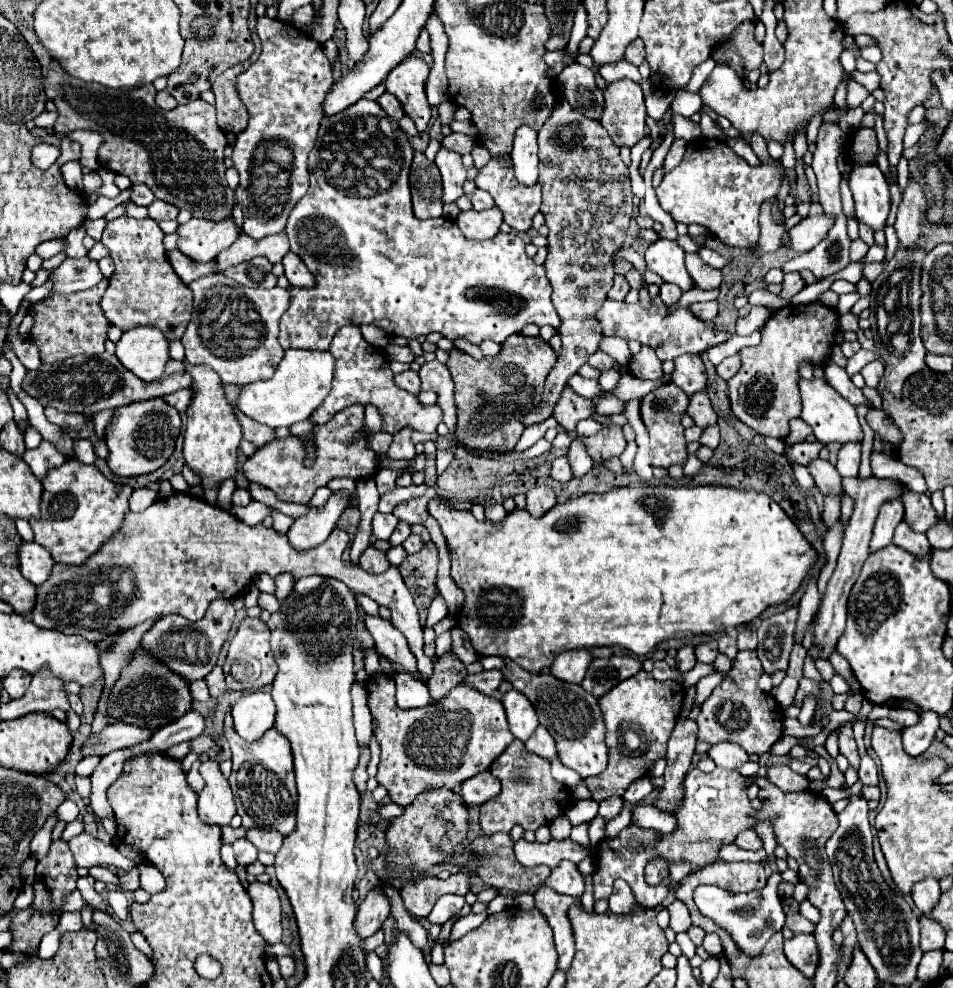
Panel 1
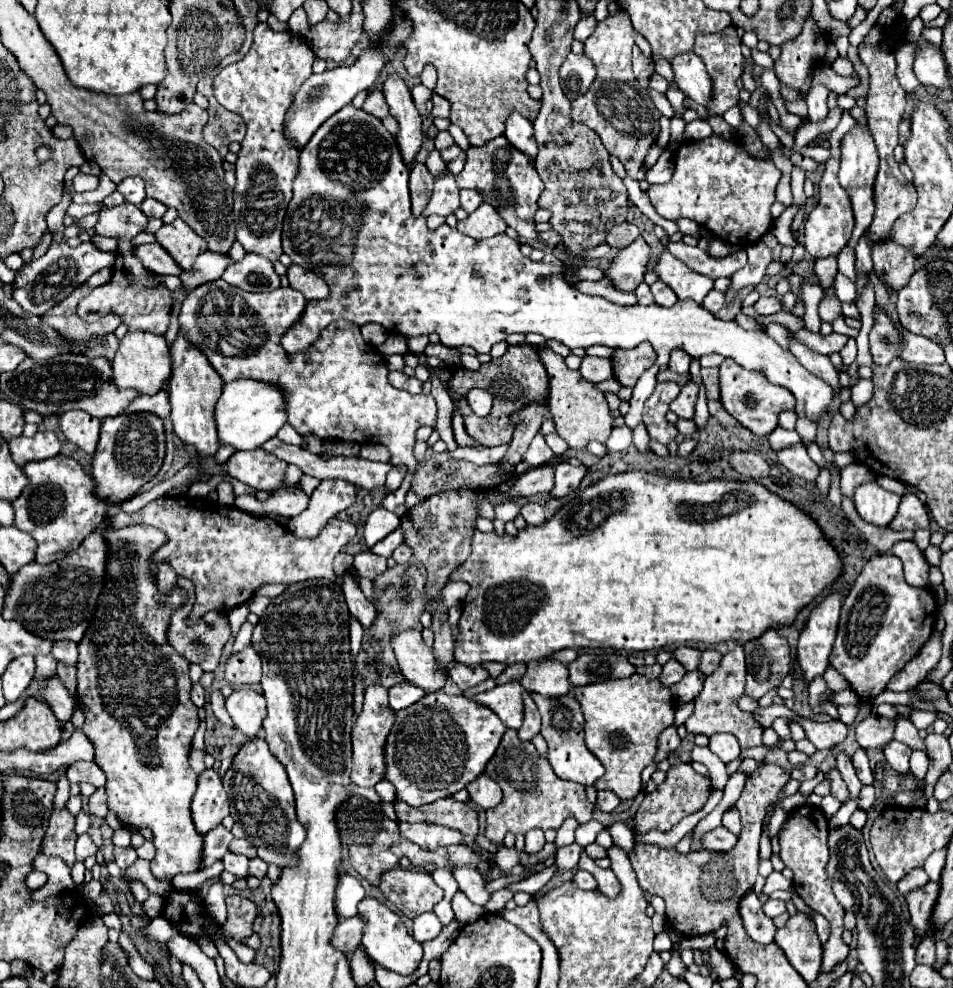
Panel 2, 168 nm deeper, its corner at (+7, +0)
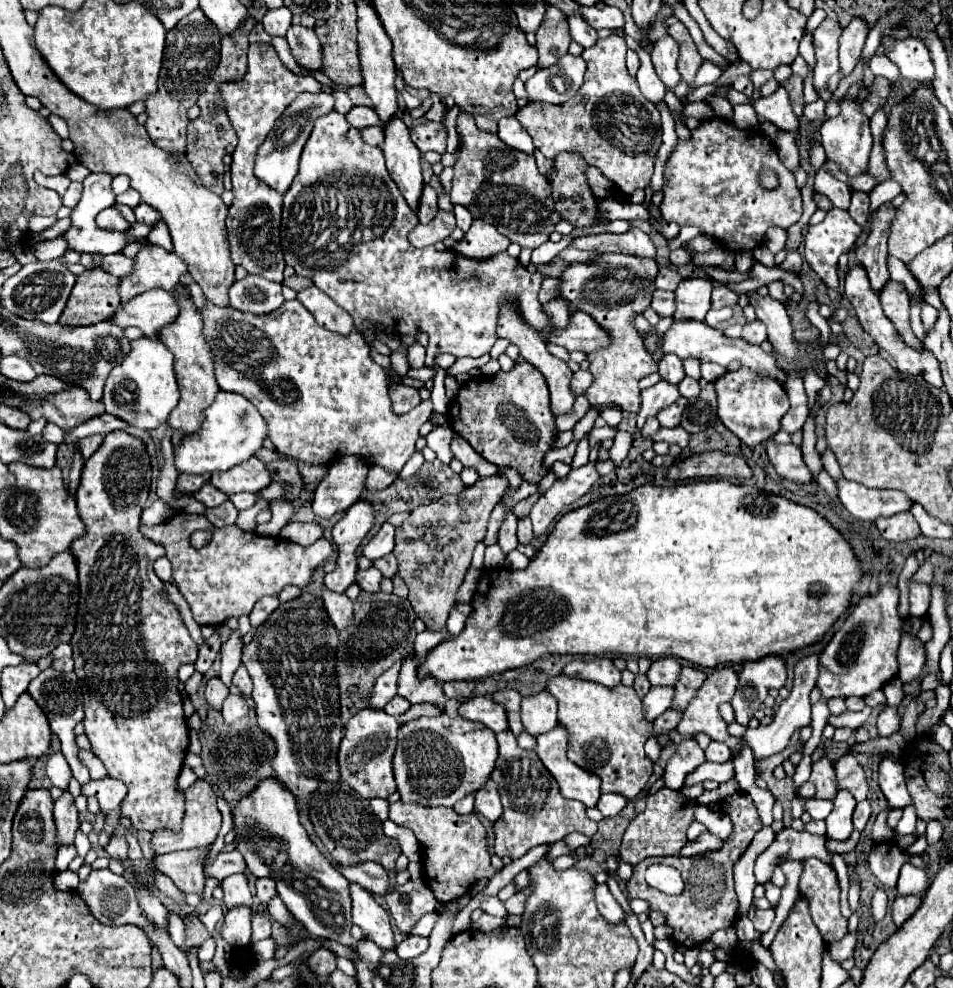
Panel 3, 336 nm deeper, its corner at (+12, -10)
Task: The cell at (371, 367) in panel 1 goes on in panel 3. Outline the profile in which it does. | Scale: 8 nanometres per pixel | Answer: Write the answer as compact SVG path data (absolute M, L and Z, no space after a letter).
M205 300L199 314L203 318L203 336L215 358L219 388L225 392L237 392L257 406L269 424L269 438L277 452L309 464L331 464L339 456L355 454L367 464L377 464L395 472L399 472L415 452L419 428L429 420L433 404L431 400L421 400L421 404L407 414L395 414L387 394L389 374L371 360L369 344L361 332L355 330L349 336L341 336L321 328L299 300L283 302L279 310L261 316L231 306L219 308Z

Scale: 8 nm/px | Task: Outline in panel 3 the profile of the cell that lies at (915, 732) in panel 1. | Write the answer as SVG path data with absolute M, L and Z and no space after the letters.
M887 756L879 764L879 786L887 796L891 808L905 808L911 804L911 796L907 792L907 778L903 774L903 762L899 758Z

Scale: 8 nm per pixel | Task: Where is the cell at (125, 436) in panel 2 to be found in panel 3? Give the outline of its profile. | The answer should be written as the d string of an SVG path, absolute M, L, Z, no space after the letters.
M111 432L103 438L103 444L97 448L97 452L85 462L83 472L81 472L81 482L77 488L77 508L79 508L79 516L83 518L85 526L87 526L87 534L83 538L77 538L71 544L71 554L75 554L77 558L77 568L79 568L79 586L81 586L81 598L79 598L79 612L77 612L77 628L75 634L71 638L71 646L73 646L73 660L75 660L75 674L81 680L81 690L83 690L83 698L85 698L85 736L91 742L91 750L93 754L103 762L107 776L121 780L129 792L125 796L125 800L121 802L121 816L129 818L135 830L147 830L147 832L157 832L157 830L179 830L181 820L183 820L183 810L185 810L185 794L177 790L177 782L179 782L179 772L183 766L183 758L189 746L189 728L187 728L187 718L183 714L183 698L177 690L179 678L177 678L177 670L183 664L195 662L197 660L197 646L191 640L185 622L179 614L179 610L175 610L175 606L171 606L171 600L165 592L165 582L161 582L155 572L153 572L153 562L161 556L165 556L163 546L159 546L157 542L149 542L141 532L139 532L139 524L141 524L141 510L143 504L147 500L149 494L149 484L151 484L151 460L145 448L145 442L137 436L131 436L127 432Z

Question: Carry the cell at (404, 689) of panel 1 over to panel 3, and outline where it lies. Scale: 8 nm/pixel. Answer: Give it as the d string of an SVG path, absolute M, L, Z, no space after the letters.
M393 696L393 698L387 702L385 712L391 714L391 716L395 716L395 718L399 718L399 716L403 716L409 708L411 708L411 702L407 702L407 698L403 698L403 696Z

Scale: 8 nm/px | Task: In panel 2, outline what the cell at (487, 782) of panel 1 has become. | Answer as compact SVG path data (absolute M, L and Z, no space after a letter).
M482 774L478 776L470 786L468 786L468 792L472 792L470 796L470 802L484 808L484 810L490 810L494 806L498 806L502 802L502 788L498 782L494 782L490 776Z

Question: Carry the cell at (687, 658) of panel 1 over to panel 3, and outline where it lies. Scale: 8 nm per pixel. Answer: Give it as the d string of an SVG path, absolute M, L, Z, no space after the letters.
M651 686L647 696L643 698L643 714L647 720L655 720L671 706L671 698L675 696L675 688L671 686Z

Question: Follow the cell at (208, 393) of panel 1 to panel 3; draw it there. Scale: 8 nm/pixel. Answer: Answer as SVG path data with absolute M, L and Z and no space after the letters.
M181 296L179 298L179 308L181 310L179 310L177 320L171 326L163 328L161 334L159 334L159 340L175 356L175 376L177 376L179 394L181 394L179 404L169 414L167 424L169 424L169 428L181 430L183 434L193 434L203 424L203 410L215 400L215 396L219 392L219 386L217 386L217 380L215 380L215 374L213 374L213 354L211 354L209 344L205 342L205 338L201 334L203 322L201 322L201 316L197 314L195 304L189 298Z

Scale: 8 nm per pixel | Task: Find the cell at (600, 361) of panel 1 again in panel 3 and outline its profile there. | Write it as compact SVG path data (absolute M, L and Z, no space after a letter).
M579 370L579 372L575 372L575 374L573 374L573 380L571 380L571 390L573 390L573 394L575 394L575 396L583 394L583 392L591 386L591 382L593 382L593 376L591 376L589 370Z

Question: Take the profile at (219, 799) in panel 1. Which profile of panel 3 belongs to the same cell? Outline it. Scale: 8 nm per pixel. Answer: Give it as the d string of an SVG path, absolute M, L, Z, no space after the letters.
M197 780L193 786L187 788L185 792L185 818L183 818L183 828L179 834L161 830L159 834L153 834L153 852L155 854L165 854L165 852L175 852L175 850L189 850L189 848L203 848L215 842L217 834L221 830L221 812L217 810L215 804L215 794L209 782Z

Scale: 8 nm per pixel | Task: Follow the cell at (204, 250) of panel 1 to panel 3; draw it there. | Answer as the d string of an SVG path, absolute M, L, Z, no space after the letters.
M147 244L135 256L133 274L123 278L119 284L121 300L127 302L151 288L173 290L175 286L179 286L177 282L183 274L187 274L187 264L183 262L183 258L161 246Z

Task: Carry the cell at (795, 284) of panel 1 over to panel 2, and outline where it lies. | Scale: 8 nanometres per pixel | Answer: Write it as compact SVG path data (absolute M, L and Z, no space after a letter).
M760 298L756 304L754 304L754 310L758 316L770 316L770 314L776 314L780 312L780 302L778 298Z

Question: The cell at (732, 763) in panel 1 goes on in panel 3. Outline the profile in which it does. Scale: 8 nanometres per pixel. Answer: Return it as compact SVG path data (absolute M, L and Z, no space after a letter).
M713 740L713 742L707 746L705 756L707 756L709 762L719 762L719 764L721 764L721 762L729 762L729 760L731 760L731 750L729 750L725 744Z

